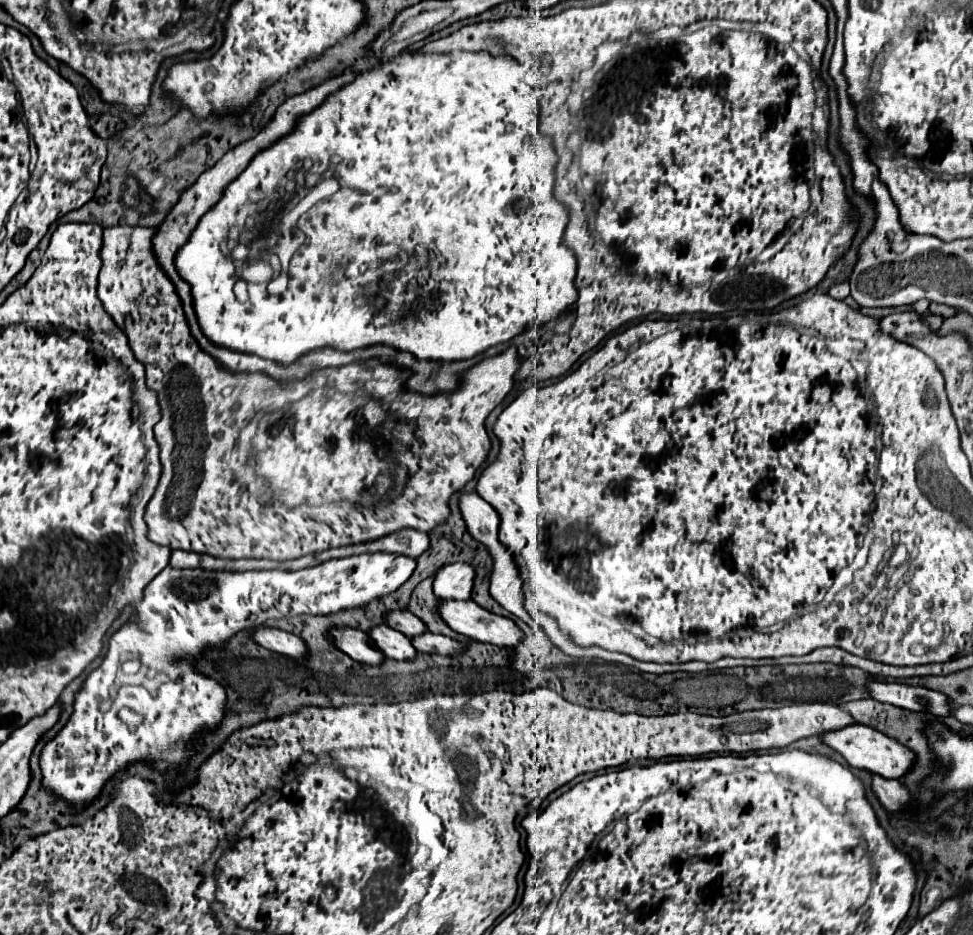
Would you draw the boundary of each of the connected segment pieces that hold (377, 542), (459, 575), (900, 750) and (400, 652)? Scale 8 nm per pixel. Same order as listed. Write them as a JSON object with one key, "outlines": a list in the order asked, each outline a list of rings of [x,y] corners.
{"outlines":[[[[398,529],[386,537],[368,541],[368,543],[358,543],[358,545],[346,545],[346,547],[336,547],[328,549],[316,555],[316,563],[334,559],[334,557],[348,557],[348,555],[358,555],[358,553],[376,553],[376,551],[390,551],[390,553],[400,553],[400,555],[410,555],[418,557],[428,549],[430,541],[428,535],[416,529]]],[[[468,563],[444,565],[434,577],[434,595],[438,599],[470,599],[472,567]]],[[[854,725],[854,727],[844,727],[842,731],[834,731],[830,735],[820,735],[820,739],[832,747],[834,751],[842,753],[846,761],[856,767],[856,769],[866,769],[874,775],[882,775],[884,779],[900,779],[904,777],[916,763],[916,753],[898,743],[896,739],[890,739],[888,735],[868,727],[868,725]]],[[[386,623],[372,627],[368,631],[368,637],[372,639],[372,643],[376,643],[378,651],[382,651],[384,657],[410,659],[410,655],[416,655],[416,649],[410,645],[410,639],[406,635],[394,631]]]]}

